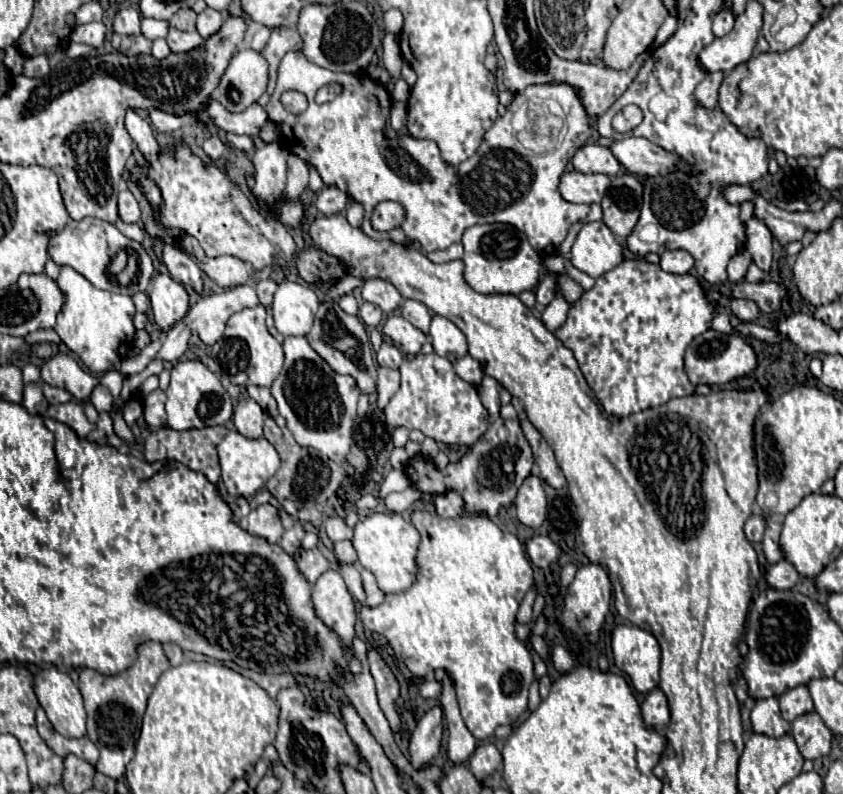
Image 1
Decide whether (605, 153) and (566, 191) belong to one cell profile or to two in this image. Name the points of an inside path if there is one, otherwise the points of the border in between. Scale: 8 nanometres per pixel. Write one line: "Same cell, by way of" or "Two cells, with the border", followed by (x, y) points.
Two cells, with the border (571, 169), (579, 171), (579, 173), (605, 174), (610, 176), (611, 178)

